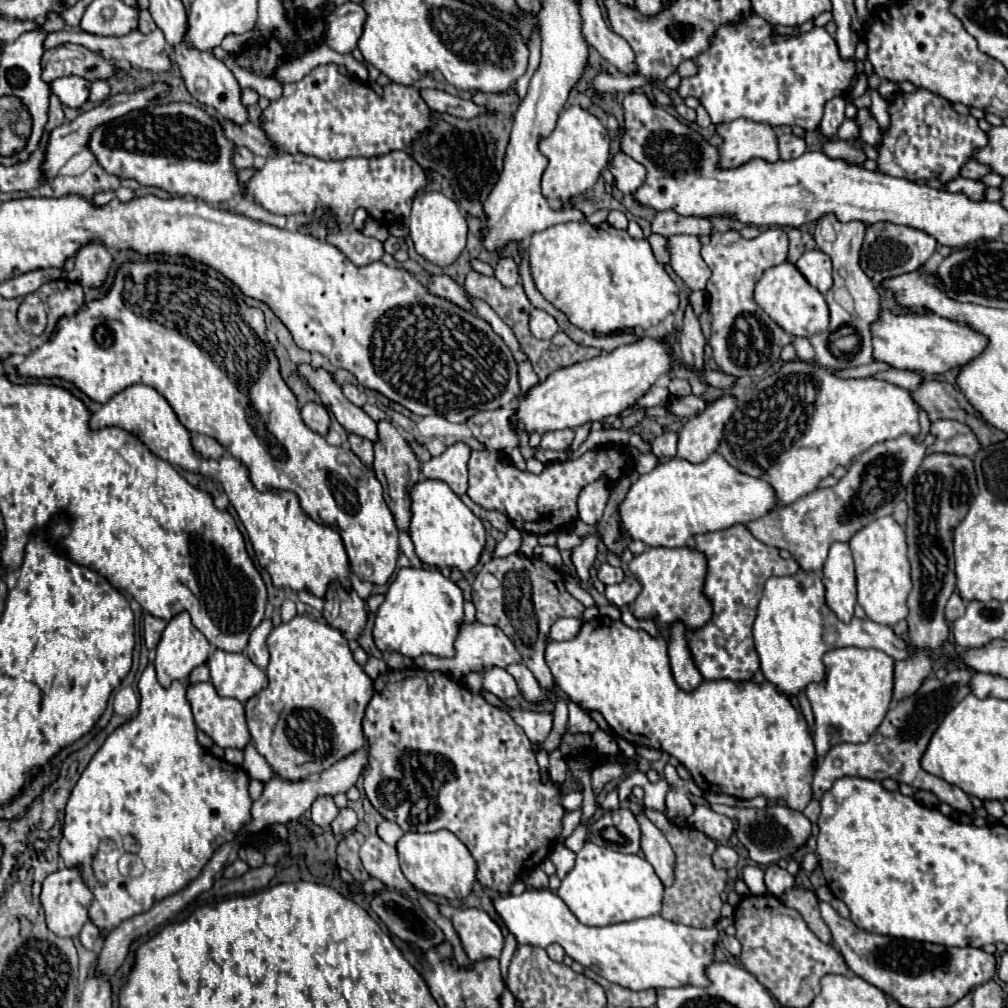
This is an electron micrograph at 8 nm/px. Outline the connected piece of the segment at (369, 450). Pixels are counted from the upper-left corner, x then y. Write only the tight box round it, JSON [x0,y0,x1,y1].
[349,434,373,464]

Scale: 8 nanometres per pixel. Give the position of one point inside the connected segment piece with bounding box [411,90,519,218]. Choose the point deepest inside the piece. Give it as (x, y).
(469, 153)

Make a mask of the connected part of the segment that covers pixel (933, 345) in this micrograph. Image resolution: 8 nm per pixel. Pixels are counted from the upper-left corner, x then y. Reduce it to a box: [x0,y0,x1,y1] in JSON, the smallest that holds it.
[873,308,989,376]

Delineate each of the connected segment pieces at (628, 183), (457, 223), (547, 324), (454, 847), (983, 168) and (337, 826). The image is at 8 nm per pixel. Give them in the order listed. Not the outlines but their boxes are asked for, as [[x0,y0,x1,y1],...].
[[611,152,647,194],[409,192,467,266],[529,308,559,340],[397,830,477,898],[961,160,991,178],[331,808,357,836]]

